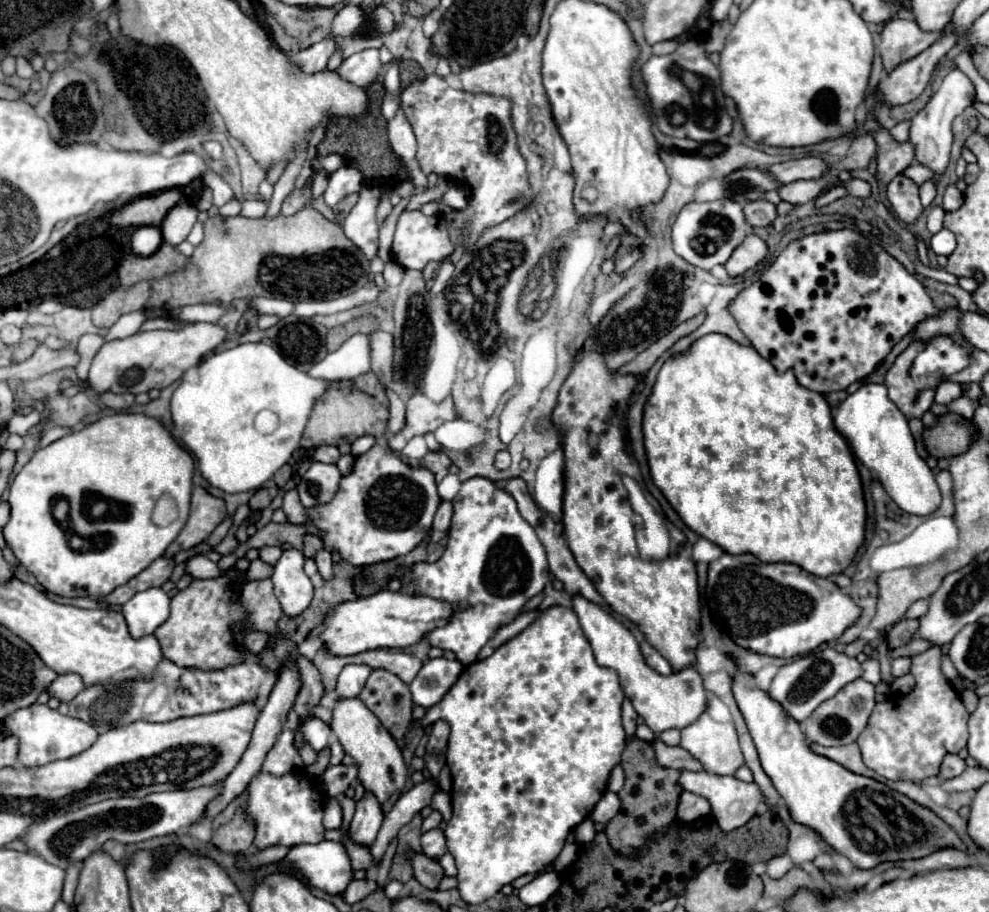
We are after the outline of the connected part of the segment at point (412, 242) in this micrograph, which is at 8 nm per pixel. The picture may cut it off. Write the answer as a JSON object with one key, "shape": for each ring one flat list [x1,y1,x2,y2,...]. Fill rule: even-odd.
{"shape":[[403,211,393,239,393,259,409,269,423,269,429,261,443,261,453,253,455,245,449,239,449,229,441,215,427,217,421,211]]}

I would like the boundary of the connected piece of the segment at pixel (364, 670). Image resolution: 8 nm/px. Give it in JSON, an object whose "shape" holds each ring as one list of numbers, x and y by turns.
{"shape":[[345,665,339,679,337,679,337,695,343,697,357,697,373,669,367,665]]}

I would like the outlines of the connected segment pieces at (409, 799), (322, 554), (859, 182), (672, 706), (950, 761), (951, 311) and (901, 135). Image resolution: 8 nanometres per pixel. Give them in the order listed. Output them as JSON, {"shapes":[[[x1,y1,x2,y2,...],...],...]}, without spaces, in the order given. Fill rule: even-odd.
{"shapes":[[[423,781,421,785,415,785,411,791,403,793,399,797,399,801,393,805,393,811,389,811,385,815,381,831,375,839,375,843,371,845,371,853,377,861,381,861,389,841,397,835,397,831,403,825,407,825,415,817,415,813,419,813,423,807,427,807,431,803,435,789,437,789,437,785,433,781]],[[327,549,317,551,317,555,315,555,315,563,317,563,319,573,321,573,323,579,331,579,331,577,333,577,334,563,332,561,331,552,327,551]],[[853,179,853,181,845,183,845,185,847,185,849,193,851,193,851,195,855,195,855,197,864,199,871,194,870,185,867,183,867,181,863,181,863,179]],[[573,595,573,611,579,617,579,625,585,639,593,647,597,663,601,667,609,667,617,671,625,697,631,699,635,711,645,719,645,725,653,729,657,735,673,727,683,729,691,725,707,709,707,691,695,667,687,667,679,673,671,673,669,677,659,675,657,671,651,671,651,667,647,667,633,631,627,629,619,619,615,619,601,605,585,599,583,595]],[[945,755,945,759,941,761,941,767,939,767,939,779,951,779,951,777,957,777,963,773,965,769,965,761,959,757,959,755]],[[947,307,941,315,929,317,915,327,915,339,927,341,935,335,949,335,959,329,959,317,955,315,955,307]],[[903,121,889,130,890,135,900,143,906,142,909,139,910,121]]]}

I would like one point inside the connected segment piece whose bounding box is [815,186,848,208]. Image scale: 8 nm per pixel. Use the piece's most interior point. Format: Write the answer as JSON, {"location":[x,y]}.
{"location":[827,197]}

